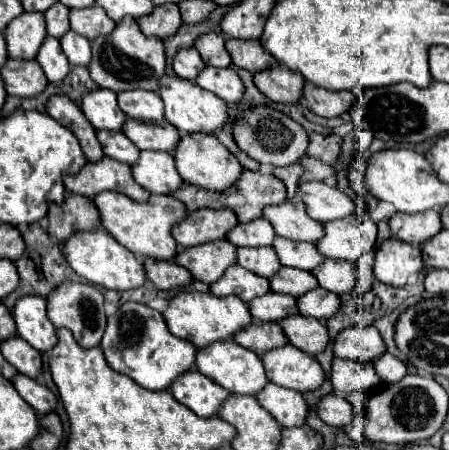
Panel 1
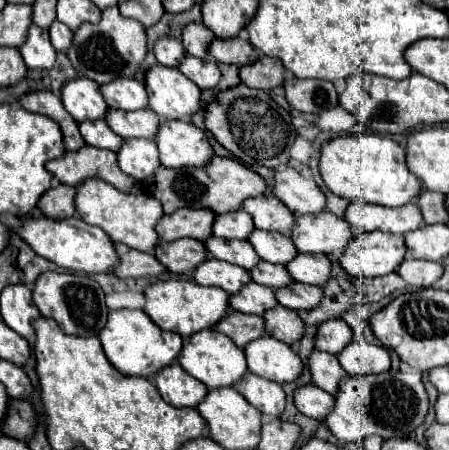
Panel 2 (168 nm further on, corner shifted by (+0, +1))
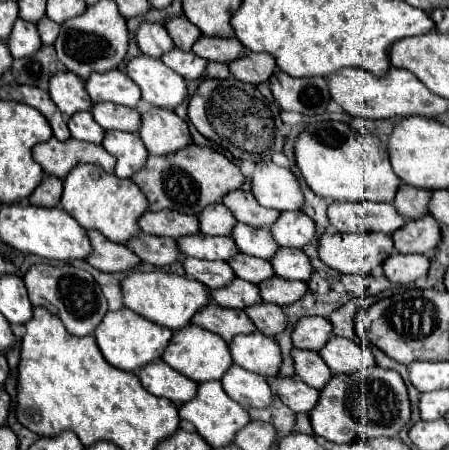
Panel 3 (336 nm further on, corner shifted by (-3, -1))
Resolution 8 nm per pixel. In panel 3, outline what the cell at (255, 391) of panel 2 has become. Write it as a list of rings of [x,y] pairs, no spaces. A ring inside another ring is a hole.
[[[231,364],[223,374],[223,390],[243,408],[265,408],[273,400],[273,392],[263,376]]]

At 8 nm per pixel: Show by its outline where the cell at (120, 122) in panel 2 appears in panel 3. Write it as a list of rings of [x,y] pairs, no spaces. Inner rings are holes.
[[[97,102],[91,108],[95,122],[105,130],[125,130],[137,132],[139,130],[139,112],[133,108],[117,106],[111,102]]]

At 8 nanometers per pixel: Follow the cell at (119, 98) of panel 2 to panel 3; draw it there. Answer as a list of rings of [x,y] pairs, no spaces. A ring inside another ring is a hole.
[[[121,70],[91,72],[91,76],[85,80],[85,90],[93,102],[113,102],[135,108],[141,100],[137,84]]]

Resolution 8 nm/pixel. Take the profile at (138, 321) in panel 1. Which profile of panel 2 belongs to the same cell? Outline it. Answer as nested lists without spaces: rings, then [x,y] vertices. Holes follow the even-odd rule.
[[[112,310],[98,338],[102,342],[106,358],[118,372],[122,372],[124,376],[140,378],[152,378],[162,368],[176,362],[180,350],[184,348],[180,334],[164,332],[152,322],[152,318],[144,310]]]

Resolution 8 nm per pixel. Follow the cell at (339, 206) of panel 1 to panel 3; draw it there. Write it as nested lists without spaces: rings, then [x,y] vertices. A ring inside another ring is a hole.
[[[257,162],[251,174],[251,194],[255,200],[273,210],[301,210],[303,194],[295,174],[273,162]]]

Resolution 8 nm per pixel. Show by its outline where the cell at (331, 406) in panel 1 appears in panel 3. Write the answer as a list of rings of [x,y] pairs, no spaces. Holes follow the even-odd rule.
[[[271,376],[267,378],[267,382],[281,398],[281,402],[287,404],[295,414],[311,412],[311,408],[315,408],[315,400],[319,400],[319,390],[303,384],[301,380]]]

